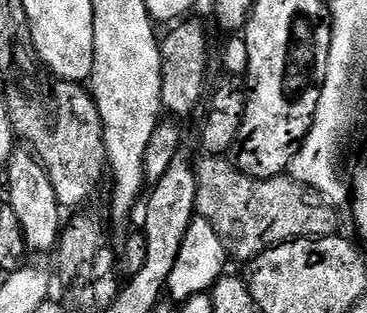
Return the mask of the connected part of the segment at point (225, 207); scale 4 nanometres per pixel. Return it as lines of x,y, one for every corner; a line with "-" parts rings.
224,161
217,163
220,164
202,175
199,198
212,199
211,218
231,254
233,251
238,258
251,261
266,249
295,239
321,239
337,234
336,211
321,192
284,173
272,179
255,179
243,175
235,166
227,167

